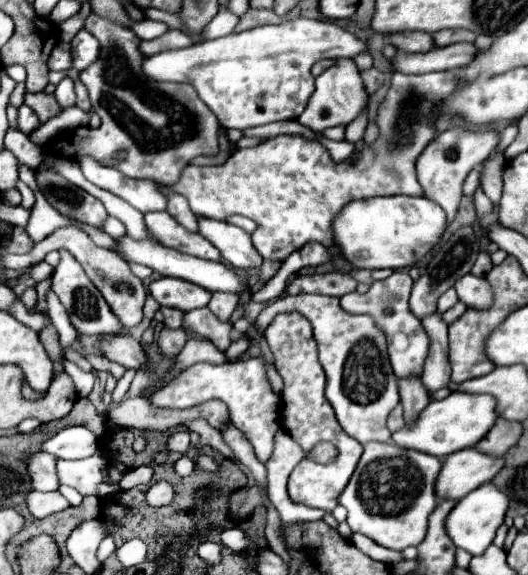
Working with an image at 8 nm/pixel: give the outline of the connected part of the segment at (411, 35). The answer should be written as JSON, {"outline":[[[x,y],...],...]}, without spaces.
{"outline":[[[403,31],[389,35],[389,39],[403,53],[427,53],[431,47],[435,47],[433,35],[425,31]]]}

